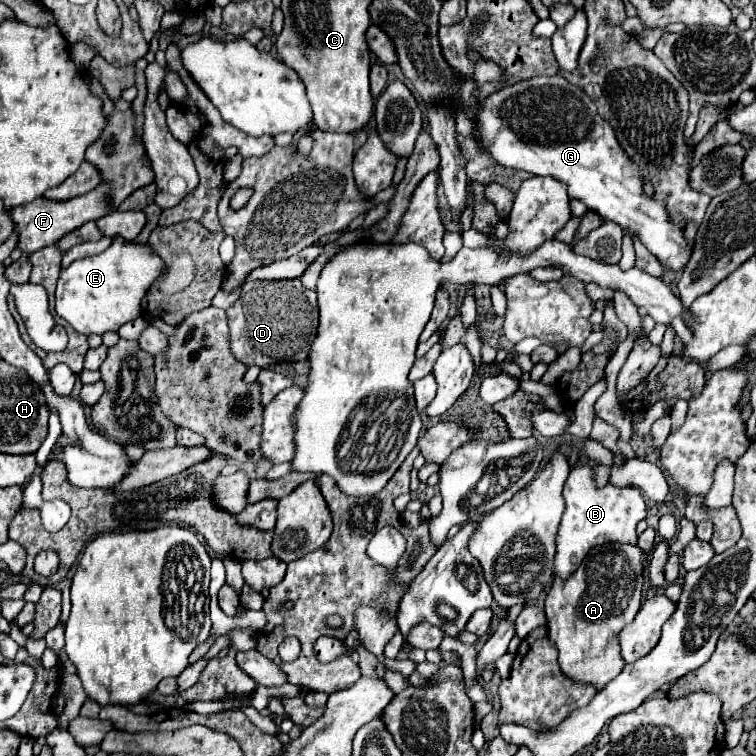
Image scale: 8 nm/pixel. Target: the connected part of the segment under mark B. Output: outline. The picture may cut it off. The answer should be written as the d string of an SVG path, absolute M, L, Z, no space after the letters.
M573 468L563 490L563 498L567 502L567 510L563 514L559 534L557 534L557 556L553 574L567 578L587 556L591 546L603 542L637 542L635 526L639 520L647 516L647 504L637 488L617 488L617 486L603 486L595 488L591 468Z

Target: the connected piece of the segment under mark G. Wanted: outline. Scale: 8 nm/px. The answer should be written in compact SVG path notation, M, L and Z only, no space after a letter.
M537 76L515 82L503 92L483 98L479 120L479 142L505 168L517 168L535 176L551 176L567 184L571 198L579 198L589 210L605 220L617 222L637 234L645 248L671 270L683 270L691 250L681 228L667 220L665 204L643 196L639 168L619 148L615 132L597 114L593 100L563 76Z

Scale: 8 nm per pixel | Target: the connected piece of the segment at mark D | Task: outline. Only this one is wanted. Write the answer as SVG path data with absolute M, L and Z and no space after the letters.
M255 280L241 286L239 300L227 310L231 328L231 352L247 366L269 366L277 362L307 360L317 336L317 294L295 280Z

